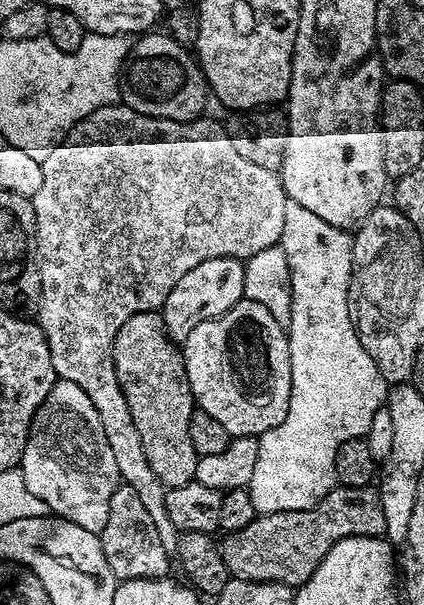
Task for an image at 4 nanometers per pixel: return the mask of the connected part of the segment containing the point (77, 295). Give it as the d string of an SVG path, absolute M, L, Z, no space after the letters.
M124 102L108 104L83 118L69 131L61 143L47 154L47 158L41 161L43 170L43 182L39 190L31 197L35 210L35 222L37 223L37 238L35 241L35 260L37 256L37 268L41 271L41 301L37 304L35 319L41 325L43 334L51 346L51 362L55 366L58 377L67 382L75 382L87 398L91 398L91 406L99 410L99 422L103 422L103 434L107 434L107 442L111 446L111 454L115 454L115 466L117 475L124 483L139 494L143 506L151 514L155 521L155 530L159 530L159 538L163 541L166 550L173 554L177 550L178 530L175 522L167 515L166 486L159 482L155 476L155 470L151 470L147 462L147 453L143 450L143 438L139 438L139 430L135 430L135 418L131 416L131 410L127 408L127 398L119 386L119 378L115 374L115 362L113 361L113 347L115 336L119 334L119 326L131 318L131 314L140 312L156 312L164 304L167 294L175 290L175 282L187 274L199 262L207 262L211 258L235 258L246 262L253 255L258 254L267 247L280 245L283 226L287 218L287 210L290 201L285 195L285 187L281 184L280 175L271 170L263 170L263 166L254 166L247 162L247 158L236 152L235 146L231 146L231 138L225 134L225 129L220 123L213 120L198 118L195 120L164 120L158 116L139 114L134 108L128 108Z

